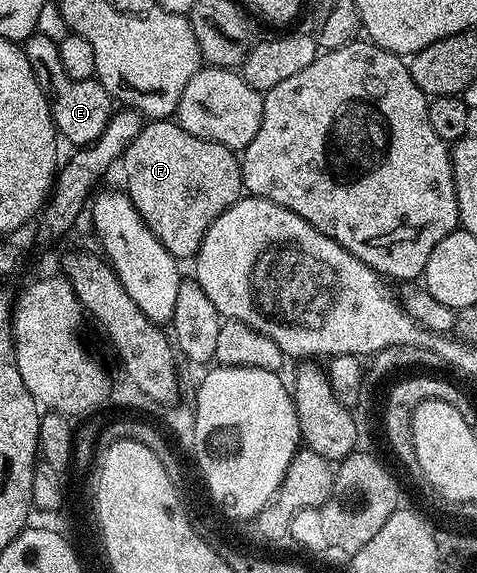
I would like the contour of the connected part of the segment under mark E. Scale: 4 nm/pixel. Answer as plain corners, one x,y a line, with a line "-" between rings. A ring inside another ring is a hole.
42,33
31,34
24,43
24,49
28,56
28,64
32,64
42,91
50,99
54,126
65,141
67,138
71,142
71,147
91,146
108,124
112,113
111,96
94,78
72,80
72,76
68,76
68,72
64,72
64,68
60,64
57,41

